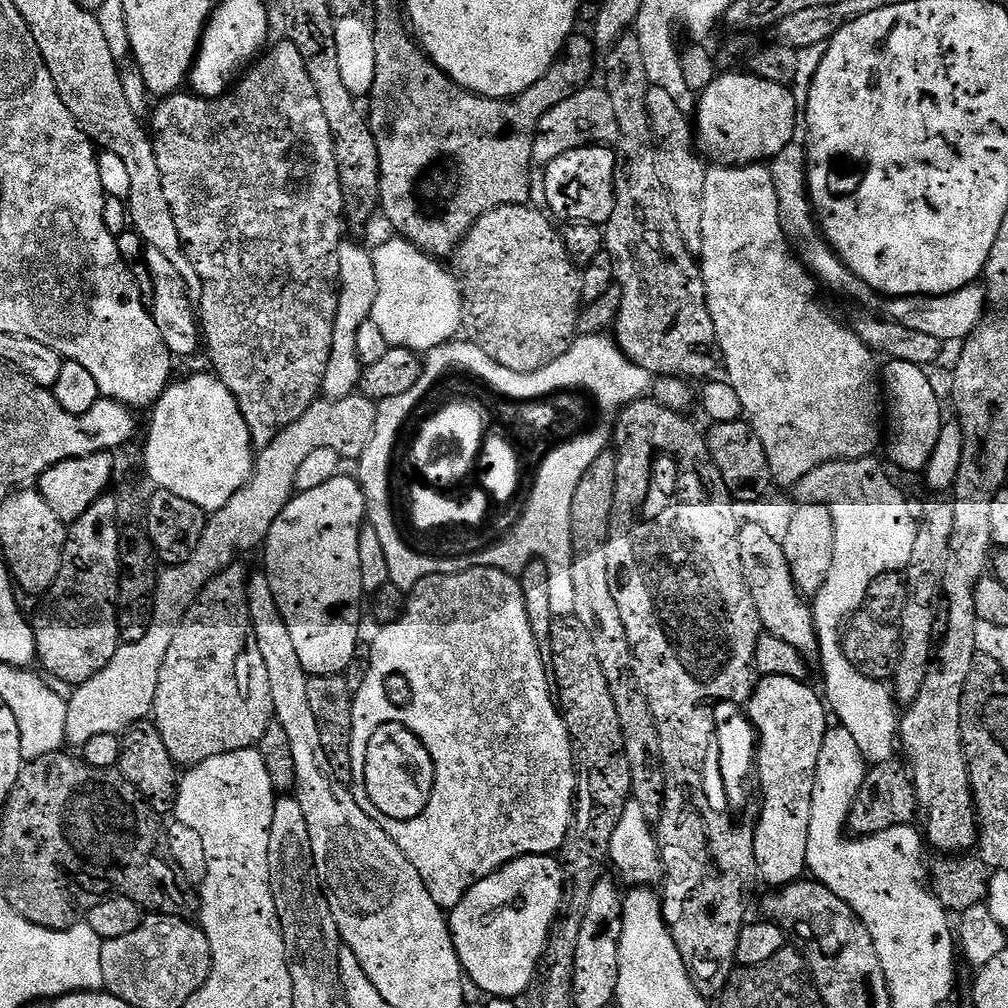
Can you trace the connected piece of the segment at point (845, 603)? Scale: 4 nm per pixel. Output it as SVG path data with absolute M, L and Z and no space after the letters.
M876 458L833 460L831 464L823 464L821 468L806 474L806 478L795 485L794 492L801 496L799 499L803 503L827 504L834 518L834 566L830 570L830 578L822 582L822 590L811 601L816 637L820 643L818 665L824 671L823 691L826 693L827 707L835 719L836 716L840 719L839 727L846 733L847 739L858 746L869 765L887 764L895 757L892 755L898 752L898 704L893 689L887 683L866 678L866 674L859 672L849 662L844 653L842 633L848 621L864 608L870 582L874 582L878 574L907 569L914 550L914 538L918 538L918 522L911 516L913 505L892 485L891 478L884 473L883 466Z

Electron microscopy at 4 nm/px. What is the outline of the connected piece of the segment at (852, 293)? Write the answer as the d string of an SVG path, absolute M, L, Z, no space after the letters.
M793 138L784 147L782 154L770 161L770 167L774 178L774 190L778 190L780 220L784 223L784 230L789 237L795 238L795 241L797 238L796 244L801 248L799 251L803 259L823 287L825 284L830 291L852 304L857 304L865 313L879 314L885 320L893 320L896 324L907 326L910 330L919 330L922 334L931 334L933 338L938 338L942 342L963 342L975 332L986 315L986 293L979 283L969 284L967 288L945 296L882 296L870 286L866 286L866 282L862 282L848 269L846 262L842 262L842 258L832 249L832 245L824 239L810 211L808 149L803 139Z

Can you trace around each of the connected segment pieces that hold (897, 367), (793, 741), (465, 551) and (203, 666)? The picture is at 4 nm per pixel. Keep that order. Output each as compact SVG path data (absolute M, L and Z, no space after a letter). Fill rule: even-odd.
M888 360L882 368L882 388L886 393L886 448L888 456L904 472L923 473L930 462L932 453L938 443L940 428L943 427L946 416L940 413L942 403L934 396L933 387L930 386L929 373L917 366L914 362L901 360Z
M768 674L764 681L757 683L752 690L752 699L746 705L746 711L752 725L755 728L758 737L758 774L760 770L760 792L764 795L764 805L760 808L760 821L755 821L754 838L754 854L757 856L757 870L759 872L759 879L765 880L766 883L772 884L768 886L783 886L785 884L793 884L795 880L801 879L805 875L808 863L806 862L806 842L810 834L810 814L814 811L814 797L818 792L816 786L816 771L821 771L822 763L820 755L822 754L822 746L824 745L824 738L830 731L829 713L826 711L825 701L822 699L821 693L811 688L811 683L795 680L794 678L778 678L775 674Z
M604 334L580 336L572 343L570 350L566 350L566 354L562 354L562 358L550 362L550 366L542 366L542 370L534 370L533 372L515 372L514 370L506 370L506 366L498 366L498 362L494 362L494 358L490 358L486 354L486 350L482 350L467 338L456 338L449 343L438 346L433 352L427 353L423 357L423 361L422 374L418 378L418 382L414 382L414 387L411 390L406 390L406 394L402 394L398 398L379 401L374 434L358 461L358 467L360 467L358 479L364 491L364 496L368 500L366 520L371 527L378 530L378 539L382 542L382 551L386 553L386 566L390 566L390 582L408 594L415 588L418 581L424 580L428 576L453 576L471 568L497 568L509 574L519 574L526 570L530 561L534 559L544 560L550 570L550 610L553 617L574 616L576 614L574 610L574 578L572 577L572 503L574 502L574 490L578 490L578 482L582 482L582 474L586 474L586 470L590 470L590 462L594 462L594 458L598 458L609 447L609 433L602 431L593 435L586 434L576 439L569 439L559 445L556 455L552 456L547 465L534 464L534 462L530 462L530 456L528 456L526 438L522 438L518 434L514 422L510 422L504 416L504 408L512 408L512 398L514 396L524 398L524 408L526 408L526 406L532 404L532 398L536 396L536 392L548 392L548 388L560 388L560 384L584 384L584 388L592 388L592 392L596 392L596 396L600 396L600 404L604 404L604 408L621 408L623 410L628 405L634 404L637 400L649 395L654 384L653 373L642 370L642 366L635 364L616 345L615 339ZM430 424L478 424L476 442L474 442L474 446L468 448L468 452L464 452L464 454L470 454L470 460L474 460L474 468L460 468L460 462L456 460L454 448L450 448L450 452L446 452L446 454L450 454L450 456L446 456L446 460L450 460L450 462L440 462L440 464L436 462L434 464L434 440L438 440L440 436L450 438L454 434L440 434L440 432L436 434L434 426L430 428ZM538 466L543 467L541 475L534 472Z
M237 562L222 570L202 590L200 599L190 606L186 618L166 650L166 662L162 662L162 674L158 674L158 690L154 698L151 719L156 725L170 758L178 766L191 766L206 762L218 754L230 754L234 750L246 750L259 745L266 726L274 723L276 711L270 694L270 678L266 674L266 658L258 650L254 638L254 626L248 613L249 569Z

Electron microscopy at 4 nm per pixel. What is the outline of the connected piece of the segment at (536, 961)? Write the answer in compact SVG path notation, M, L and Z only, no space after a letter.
M549 854L546 856L523 856L517 860L512 860L498 869L494 874L490 874L486 878L482 878L469 890L462 898L462 902L458 902L458 906L451 909L448 916L448 929L452 931L452 941L456 947L456 953L460 959L460 966L464 969L465 977L469 981L472 980L485 992L485 997L488 998L520 998L520 995L527 990L528 987L533 987L534 981L538 976L540 967L540 959L544 956L544 947L548 941L548 935L552 929L554 918L560 909L560 903L564 897L564 871L560 868L560 861L555 855Z

